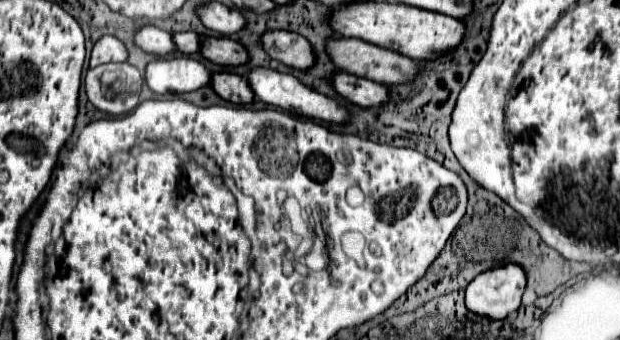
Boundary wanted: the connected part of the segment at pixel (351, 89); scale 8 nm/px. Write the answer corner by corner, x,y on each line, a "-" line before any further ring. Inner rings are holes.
337,71
331,75
333,89
345,97
347,101
359,105
359,107
379,107
389,99
389,91
385,85
379,85
375,81

